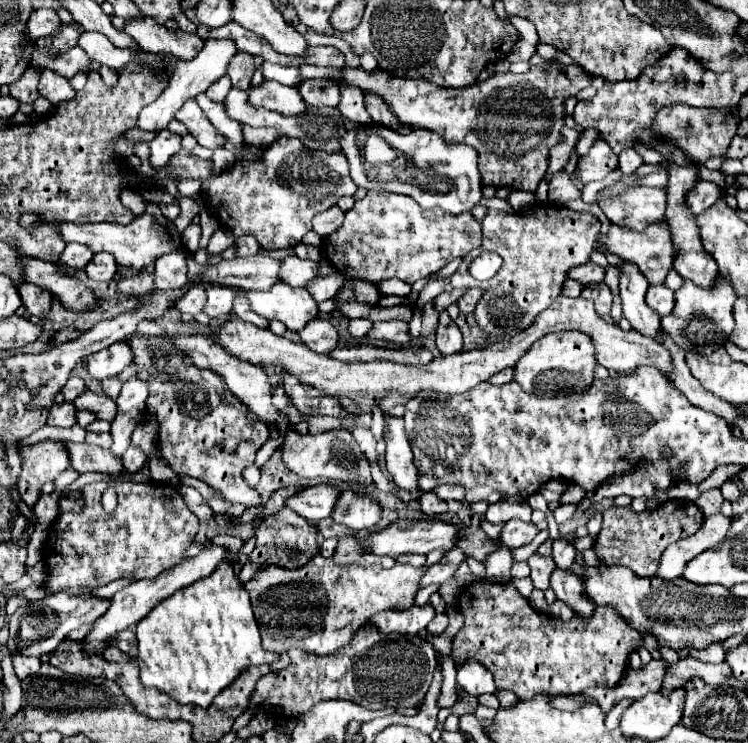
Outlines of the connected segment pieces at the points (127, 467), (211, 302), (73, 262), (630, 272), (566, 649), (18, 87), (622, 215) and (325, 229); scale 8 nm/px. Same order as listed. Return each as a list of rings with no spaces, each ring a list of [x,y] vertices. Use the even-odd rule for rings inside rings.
[[[128,448],[122,456],[122,466],[124,466],[124,472],[138,472],[146,462],[146,456],[138,450],[138,448]]]
[[[206,288],[206,294],[208,294],[208,302],[206,302],[206,308],[204,312],[210,316],[210,318],[218,318],[226,312],[232,310],[232,302],[234,302],[234,290],[232,288]]]
[[[72,242],[64,248],[60,258],[62,258],[62,264],[66,264],[68,268],[84,268],[92,256],[94,256],[94,252],[90,252],[90,248],[86,248],[86,244]]]
[[[624,262],[620,266],[620,298],[624,316],[632,324],[636,332],[642,336],[654,338],[658,344],[664,342],[662,328],[660,328],[660,316],[646,304],[646,290],[648,280],[640,274],[638,266],[632,262]]]
[[[486,578],[470,582],[458,598],[458,610],[464,614],[464,626],[452,640],[456,668],[472,658],[494,674],[496,688],[510,690],[520,700],[540,694],[578,694],[598,684],[612,688],[620,682],[628,656],[640,642],[640,634],[614,608],[596,606],[590,620],[574,616],[564,622],[538,614],[512,582],[492,582]]]
[[[34,66],[26,68],[26,72],[20,76],[20,80],[10,84],[10,96],[14,96],[18,102],[32,104],[40,96],[38,76],[40,76],[40,68],[34,68]]]
[[[636,186],[624,194],[602,200],[598,206],[604,210],[612,224],[624,228],[646,228],[652,222],[662,222],[666,214],[666,192],[660,188]]]
[[[332,206],[328,208],[326,212],[318,214],[312,224],[314,224],[314,230],[320,234],[320,236],[330,236],[334,230],[338,230],[342,226],[342,218],[344,218],[344,212],[338,208],[338,206]]]

